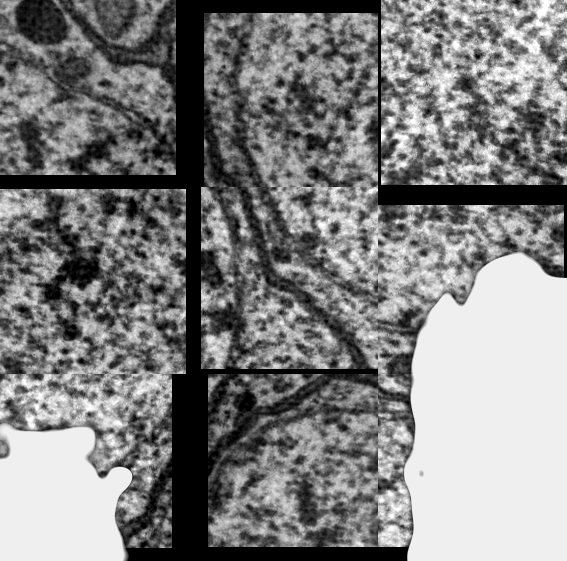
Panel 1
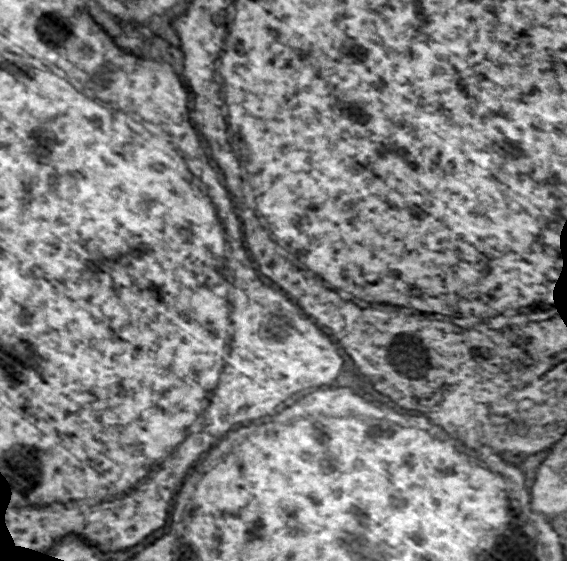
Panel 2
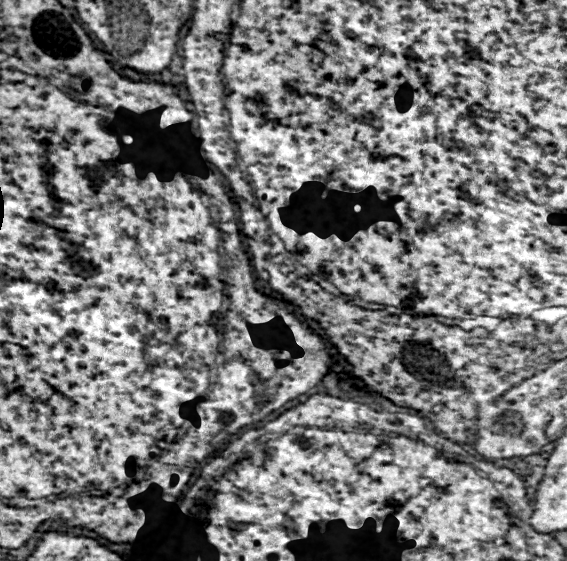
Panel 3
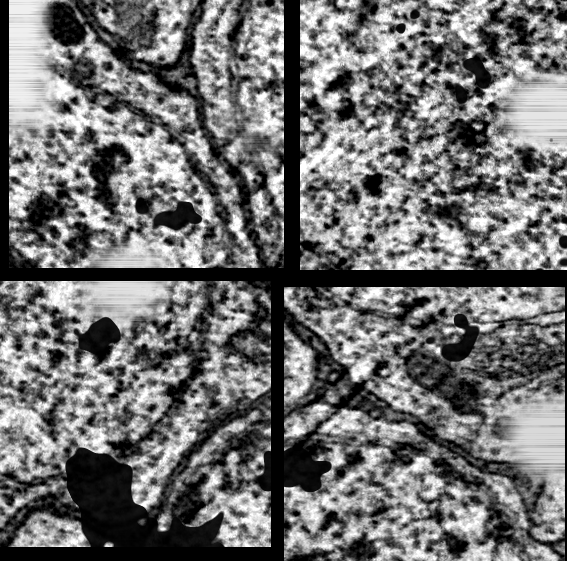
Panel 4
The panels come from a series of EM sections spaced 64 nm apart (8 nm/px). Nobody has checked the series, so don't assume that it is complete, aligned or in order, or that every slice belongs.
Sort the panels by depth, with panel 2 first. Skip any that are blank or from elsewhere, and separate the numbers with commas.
2, 1, 3, 4

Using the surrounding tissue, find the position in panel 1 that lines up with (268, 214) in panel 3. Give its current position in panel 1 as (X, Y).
(280, 209)

